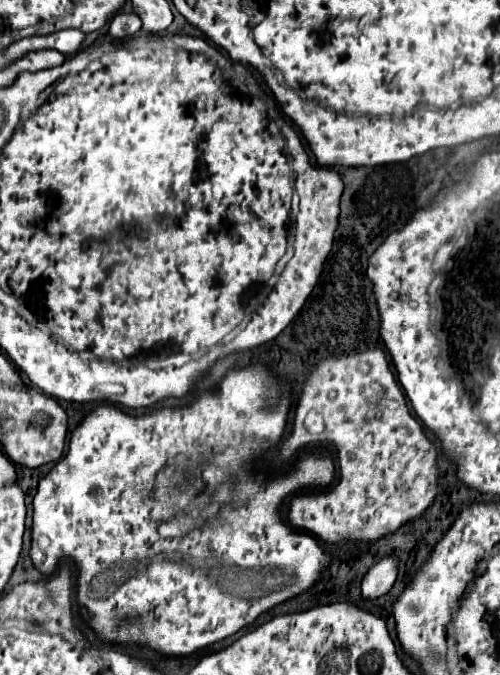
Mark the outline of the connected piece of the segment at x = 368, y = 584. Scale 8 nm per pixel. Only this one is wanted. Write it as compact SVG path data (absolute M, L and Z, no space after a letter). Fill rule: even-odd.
M394 556L382 558L376 566L368 570L368 574L362 580L362 598L364 600L376 600L378 596L384 596L398 574L398 560Z

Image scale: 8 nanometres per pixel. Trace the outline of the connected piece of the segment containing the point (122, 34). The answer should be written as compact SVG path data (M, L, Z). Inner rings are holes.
M120 12L110 22L110 34L116 40L124 40L128 36L134 36L134 34L138 34L138 30L140 30L140 18L136 14Z

